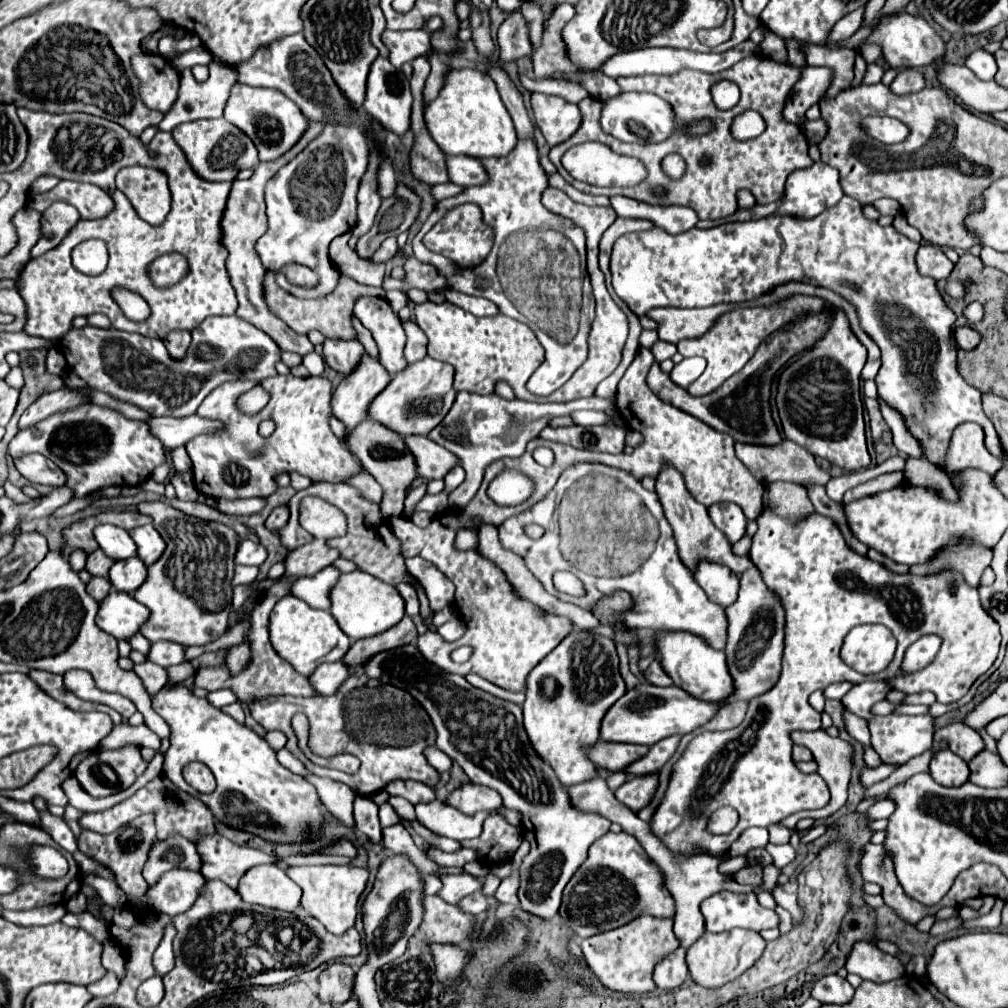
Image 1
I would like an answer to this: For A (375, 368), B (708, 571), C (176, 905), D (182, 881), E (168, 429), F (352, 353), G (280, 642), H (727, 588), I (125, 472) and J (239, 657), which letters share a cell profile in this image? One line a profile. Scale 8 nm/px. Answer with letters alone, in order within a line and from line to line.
A
B H
C D
E
F
G
I
J

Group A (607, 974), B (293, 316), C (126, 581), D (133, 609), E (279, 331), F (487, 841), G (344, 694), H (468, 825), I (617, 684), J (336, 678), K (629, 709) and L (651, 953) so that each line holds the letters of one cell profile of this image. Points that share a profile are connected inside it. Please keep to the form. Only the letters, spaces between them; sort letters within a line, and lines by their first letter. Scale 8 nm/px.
A L
B
C
D
E
F
G
H
I
J
K

